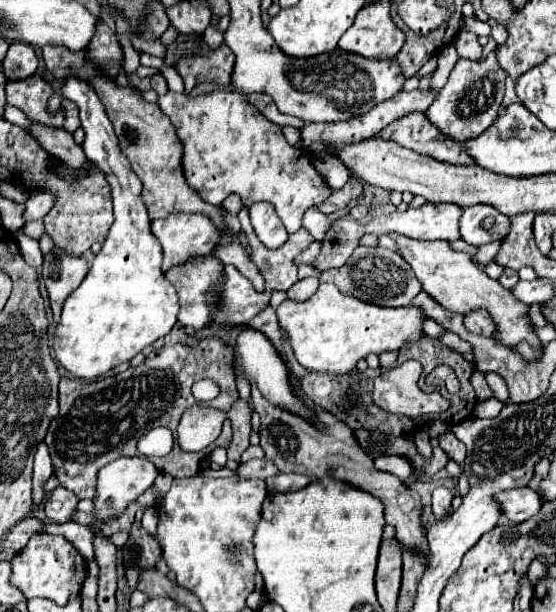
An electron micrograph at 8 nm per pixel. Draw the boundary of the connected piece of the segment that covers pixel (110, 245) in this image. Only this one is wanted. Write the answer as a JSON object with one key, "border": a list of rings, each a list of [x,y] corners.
{"border":[[[76,77],[66,79],[66,83],[62,87],[62,95],[78,105],[82,127],[86,131],[82,149],[84,149],[86,157],[90,161],[94,161],[106,173],[106,179],[112,187],[112,197],[114,197],[114,217],[116,219],[110,227],[110,233],[108,233],[104,245],[102,245],[102,251],[92,261],[92,267],[90,267],[86,279],[66,299],[60,325],[56,325],[54,345],[52,345],[56,359],[60,361],[60,365],[66,371],[70,371],[78,379],[94,379],[98,375],[104,375],[112,367],[130,361],[144,347],[148,347],[156,339],[168,335],[172,331],[174,323],[178,321],[178,295],[176,295],[174,285],[170,285],[170,281],[162,273],[162,245],[158,245],[158,239],[154,237],[154,233],[150,233],[150,217],[148,217],[148,211],[140,199],[142,183],[132,173],[130,163],[118,149],[118,137],[112,129],[110,119],[106,117],[104,105],[96,97],[96,93],[82,79],[76,79]]]}

